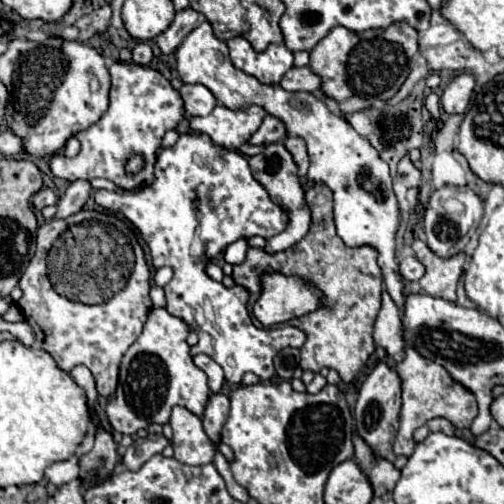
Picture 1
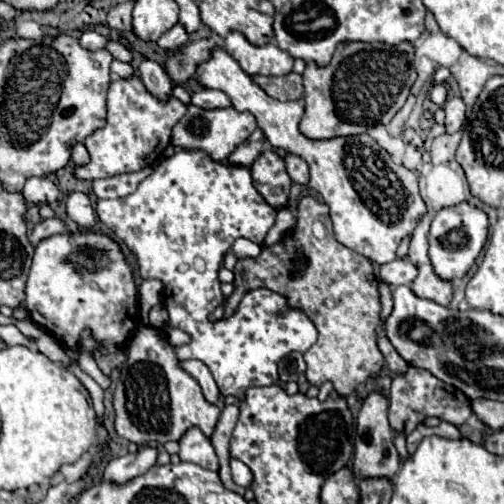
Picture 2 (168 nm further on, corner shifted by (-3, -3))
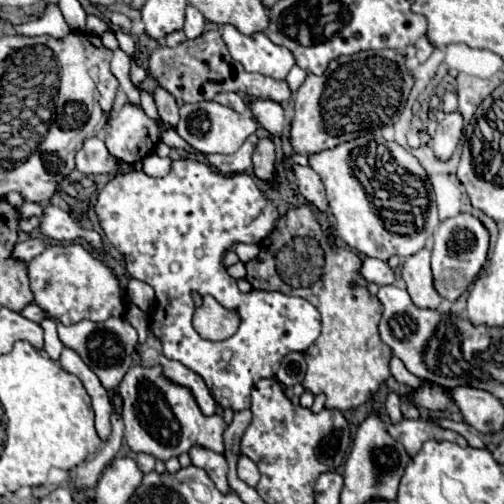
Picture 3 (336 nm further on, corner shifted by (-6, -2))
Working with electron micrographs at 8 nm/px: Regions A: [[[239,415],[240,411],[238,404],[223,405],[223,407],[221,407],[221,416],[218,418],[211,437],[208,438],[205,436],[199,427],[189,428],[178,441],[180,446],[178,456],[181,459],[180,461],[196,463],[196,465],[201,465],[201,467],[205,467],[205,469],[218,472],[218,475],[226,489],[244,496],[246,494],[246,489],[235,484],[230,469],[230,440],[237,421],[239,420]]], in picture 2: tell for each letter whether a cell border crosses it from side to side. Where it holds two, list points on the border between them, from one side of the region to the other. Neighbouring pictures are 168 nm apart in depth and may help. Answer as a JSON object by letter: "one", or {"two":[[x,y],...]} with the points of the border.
{"A":{"two":[[210,438],[210,443],[217,457],[218,471]]}}

